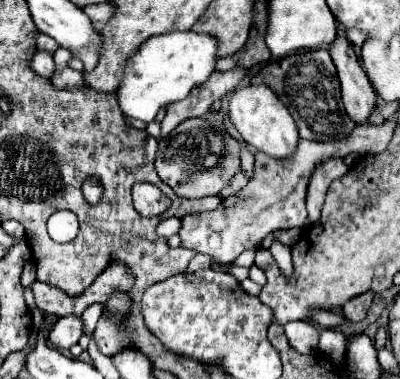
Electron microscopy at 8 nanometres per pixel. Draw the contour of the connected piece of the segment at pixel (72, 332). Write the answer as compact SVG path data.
M78 315L60 317L50 331L48 341L58 349L70 349L84 335L84 323Z

